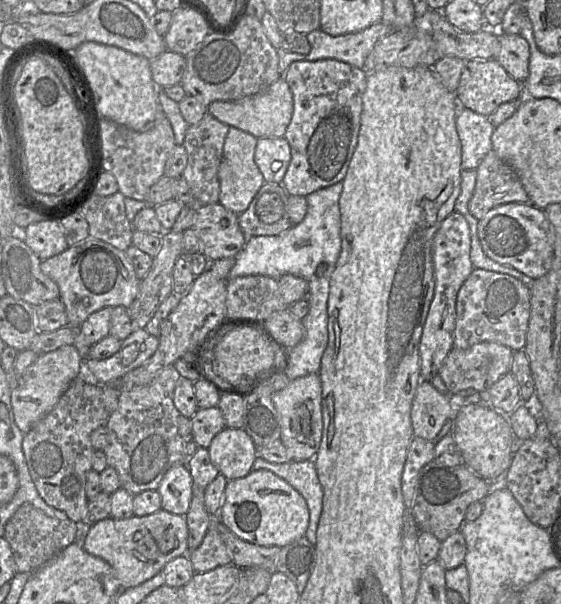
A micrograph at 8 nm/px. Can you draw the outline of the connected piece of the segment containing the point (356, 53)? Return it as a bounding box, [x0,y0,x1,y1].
[279,21,393,77]

